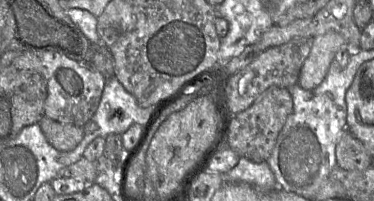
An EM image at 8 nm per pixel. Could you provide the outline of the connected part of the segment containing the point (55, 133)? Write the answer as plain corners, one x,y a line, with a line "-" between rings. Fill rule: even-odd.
43,116
39,122
47,142
56,150
71,151
84,137
83,127
69,123
60,123

